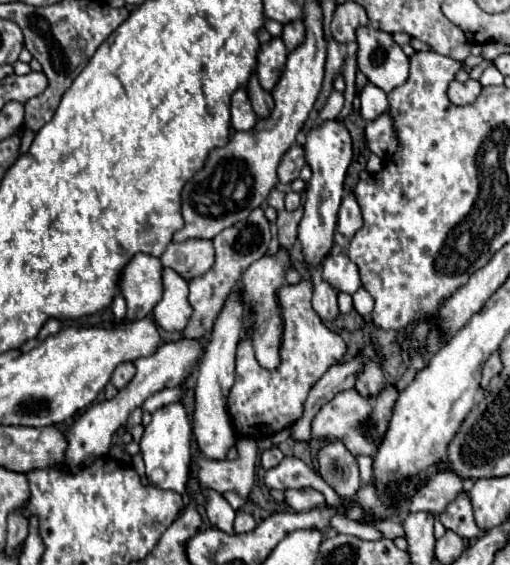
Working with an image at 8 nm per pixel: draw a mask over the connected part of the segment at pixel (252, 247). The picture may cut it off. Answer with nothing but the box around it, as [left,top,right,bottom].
[182,209,270,339]

